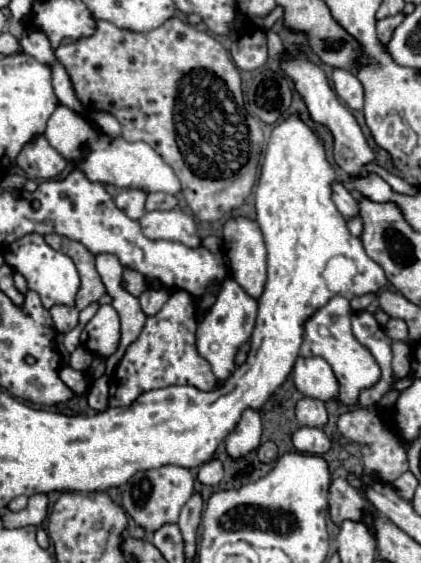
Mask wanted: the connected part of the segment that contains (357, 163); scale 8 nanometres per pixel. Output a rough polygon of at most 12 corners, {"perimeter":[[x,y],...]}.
{"perimeter":[[307,57],[283,61],[347,175],[373,161],[361,127]]}

